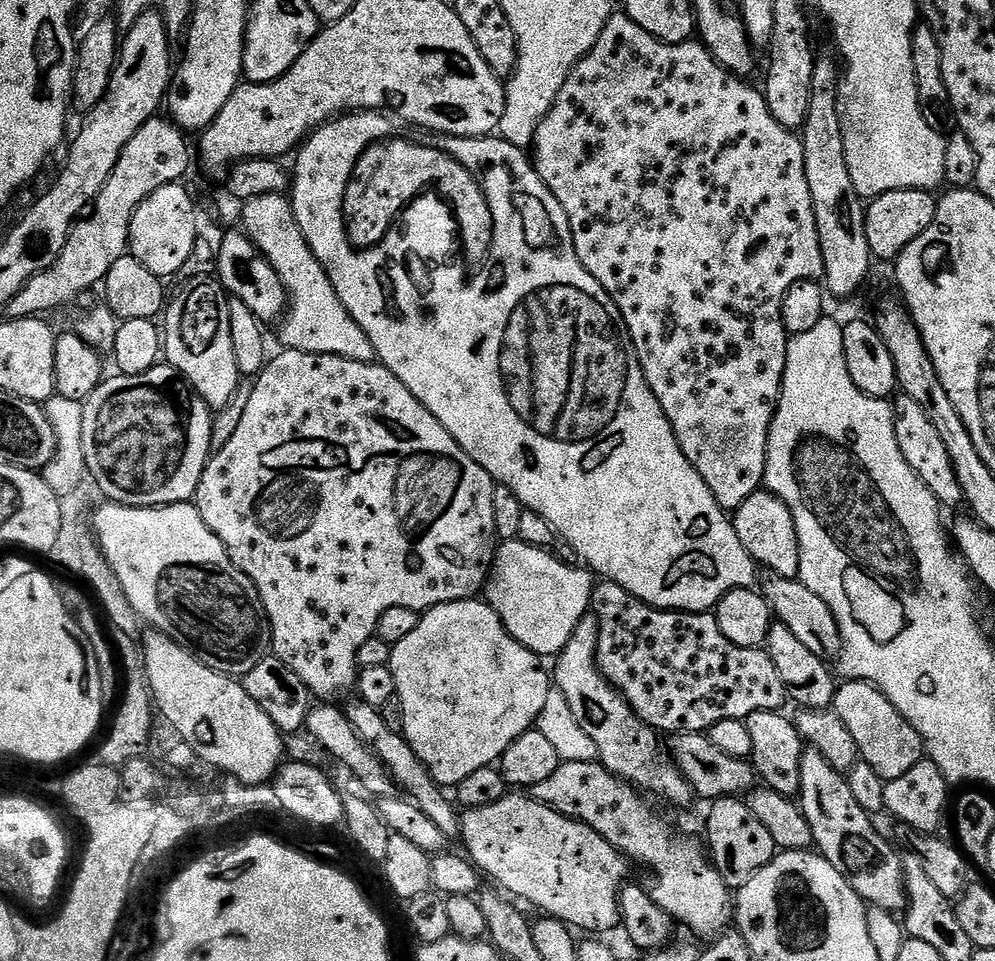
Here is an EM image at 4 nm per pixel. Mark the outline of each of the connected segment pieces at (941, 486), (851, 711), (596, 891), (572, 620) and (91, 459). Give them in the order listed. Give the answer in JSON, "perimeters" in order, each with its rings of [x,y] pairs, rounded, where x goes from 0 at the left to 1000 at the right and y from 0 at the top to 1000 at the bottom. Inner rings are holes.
{"perimeters":[[[[905,410],[899,413],[896,420],[896,430],[898,450],[903,455],[903,468],[907,468],[907,477],[915,481],[915,489],[919,489],[919,493],[923,493],[927,502],[931,502],[933,509],[950,530],[968,525],[969,514],[963,502],[963,493],[959,491],[959,481],[955,479],[955,471],[947,460],[947,452],[943,452],[943,446],[935,439],[931,427],[927,427],[927,422],[919,418],[919,414]]],[[[848,708],[841,715],[836,737],[842,747],[850,751],[858,772],[862,772],[865,792],[878,797],[878,801],[882,801],[882,805],[890,814],[907,810],[911,801],[930,790],[929,770],[923,760],[919,760],[919,755],[915,755],[915,751],[907,747],[905,740],[878,713],[871,712],[868,708]]],[[[512,826],[493,839],[471,841],[462,849],[461,873],[466,874],[465,886],[487,913],[499,916],[502,923],[520,938],[528,937],[544,945],[548,954],[563,957],[576,968],[599,972],[622,967],[623,925],[632,915],[632,896],[605,868],[601,868],[584,853],[561,847],[556,841],[542,837],[531,826]]],[[[522,560],[508,562],[498,571],[494,594],[490,597],[488,626],[501,639],[511,659],[539,683],[562,683],[581,647],[592,640],[597,599],[590,590],[579,589]]],[[[162,377],[155,380],[147,389],[135,389],[134,391],[110,390],[102,395],[101,401],[84,417],[84,430],[82,431],[82,468],[86,472],[86,485],[88,495],[101,507],[101,512],[112,523],[126,524],[132,529],[162,529],[168,524],[184,524],[192,521],[199,510],[199,502],[203,497],[205,487],[209,484],[213,469],[213,434],[214,426],[197,408],[193,407],[189,396],[168,378]]]]}

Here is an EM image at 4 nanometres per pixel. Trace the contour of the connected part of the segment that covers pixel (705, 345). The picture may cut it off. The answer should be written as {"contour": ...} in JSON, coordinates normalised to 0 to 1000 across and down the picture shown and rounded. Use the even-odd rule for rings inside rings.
{"contour":[[[617,12],[614,19],[610,21],[609,27],[606,28],[605,35],[601,35],[601,44],[597,44],[597,48],[593,53],[573,73],[565,94],[561,94],[561,102],[557,102],[557,110],[553,110],[553,114],[545,123],[541,135],[535,144],[533,155],[535,174],[539,176],[541,185],[545,185],[545,189],[551,195],[553,202],[557,202],[557,206],[561,206],[565,219],[569,219],[569,227],[573,231],[573,239],[577,248],[577,260],[581,264],[585,277],[589,277],[589,281],[593,285],[597,285],[597,289],[603,294],[605,302],[609,302],[609,306],[613,306],[613,310],[619,315],[625,331],[629,335],[631,347],[637,356],[637,364],[641,368],[641,377],[645,381],[645,389],[649,393],[653,406],[657,406],[657,414],[661,414],[661,418],[677,447],[677,456],[681,456],[681,464],[685,464],[685,472],[689,472],[689,477],[695,482],[697,489],[702,489],[702,493],[706,493],[710,506],[714,506],[714,514],[718,514],[721,524],[733,535],[739,534],[740,529],[746,527],[746,522],[750,522],[750,518],[754,518],[754,514],[765,511],[768,502],[770,477],[772,476],[772,453],[774,452],[774,443],[780,430],[780,424],[784,417],[784,403],[788,396],[790,368],[792,367],[792,355],[794,353],[792,344],[786,339],[786,310],[790,310],[790,302],[794,302],[794,298],[798,298],[798,293],[819,291],[827,288],[828,285],[822,231],[819,229],[818,210],[815,208],[814,193],[810,185],[807,148],[797,134],[787,133],[776,122],[772,113],[772,107],[768,105],[767,95],[763,91],[755,92],[752,86],[751,82],[739,79],[737,75],[731,75],[712,55],[707,46],[703,44],[670,46],[653,35],[649,35],[649,31],[645,31],[640,24],[637,24],[630,14]]]}

